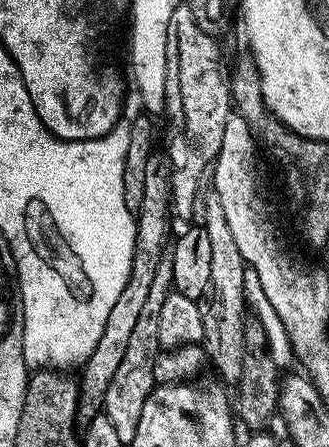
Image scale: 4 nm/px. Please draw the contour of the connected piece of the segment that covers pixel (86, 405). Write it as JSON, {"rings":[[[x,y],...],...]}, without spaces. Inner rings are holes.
{"rings":[[[149,171],[144,184],[142,206],[135,212],[137,230],[135,231],[135,247],[131,259],[131,273],[127,279],[127,287],[115,299],[115,307],[111,307],[111,315],[107,315],[107,324],[103,334],[95,345],[95,350],[80,368],[77,394],[77,421],[80,426],[87,426],[90,420],[104,408],[107,387],[123,361],[127,347],[130,346],[131,335],[139,323],[139,315],[147,303],[147,295],[151,295],[151,283],[155,279],[155,271],[159,271],[159,263],[166,252],[169,237],[169,213],[171,214],[171,190],[169,177],[166,174]]]}

